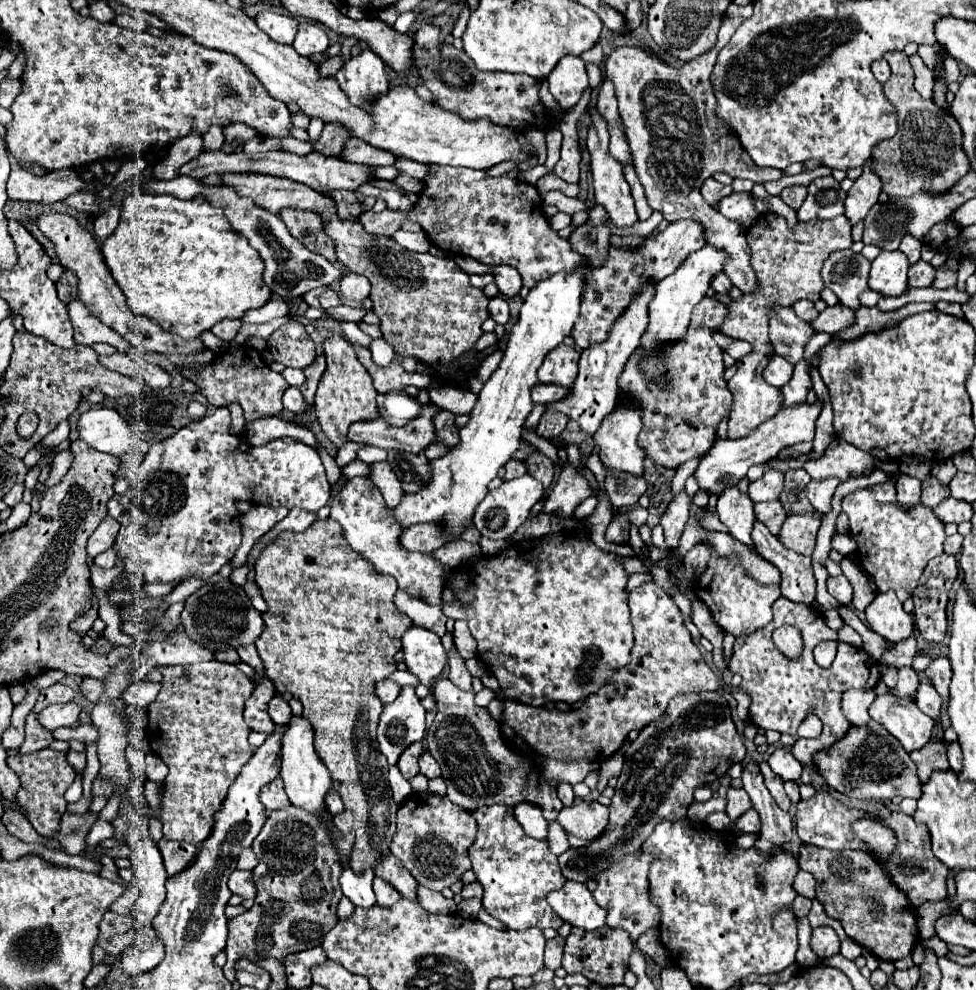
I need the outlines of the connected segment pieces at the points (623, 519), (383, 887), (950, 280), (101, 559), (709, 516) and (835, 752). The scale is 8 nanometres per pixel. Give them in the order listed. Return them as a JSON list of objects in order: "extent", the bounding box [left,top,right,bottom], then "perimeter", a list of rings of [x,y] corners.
[{"extent":[605,511,629,545],"perimeter":[[[617,511],[617,515],[613,517],[611,525],[607,527],[605,539],[609,543],[617,543],[617,545],[629,541],[629,517],[623,511]]]},{"extent":[373,877,401,907],"perimeter":[[[379,877],[373,879],[373,891],[377,895],[377,905],[381,907],[391,907],[397,903],[397,899],[401,899],[401,895],[397,895],[397,891],[393,891],[393,887],[389,887],[389,883]]]},{"extent":[933,267,957,289],"perimeter":[[[939,267],[935,281],[933,281],[933,287],[935,289],[949,289],[949,287],[955,287],[955,283],[957,283],[957,273],[947,271],[945,267]]]},{"extent":[93,549,117,569],"perimeter":[[[109,549],[109,551],[101,553],[101,555],[97,555],[93,561],[95,561],[95,565],[97,565],[97,567],[111,569],[111,567],[115,567],[115,561],[117,561],[117,557],[115,557],[115,551],[113,551],[113,549]]]},{"extent":[699,509,727,531],"perimeter":[[[705,509],[705,513],[701,513],[699,517],[701,517],[701,525],[703,525],[705,529],[711,529],[711,531],[727,531],[725,525],[719,521],[719,517],[713,515],[713,513],[709,513],[707,509]]]},{"extent":[817,721,921,801],"perimeter":[[[871,721],[869,727],[851,727],[849,735],[837,741],[831,751],[817,753],[819,761],[817,767],[825,779],[825,783],[849,797],[861,801],[875,801],[875,799],[893,799],[895,795],[901,797],[921,797],[921,781],[915,775],[915,765],[909,759],[909,753],[899,753],[899,741],[889,735],[879,723]]]}]

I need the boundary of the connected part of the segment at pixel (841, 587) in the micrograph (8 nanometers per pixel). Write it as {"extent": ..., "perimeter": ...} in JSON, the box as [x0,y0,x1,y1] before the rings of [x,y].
{"extent":[827,575,853,605],"perimeter":[[[837,575],[837,577],[829,577],[827,579],[827,591],[841,603],[841,605],[849,605],[853,599],[853,587],[847,581],[845,575]]]}

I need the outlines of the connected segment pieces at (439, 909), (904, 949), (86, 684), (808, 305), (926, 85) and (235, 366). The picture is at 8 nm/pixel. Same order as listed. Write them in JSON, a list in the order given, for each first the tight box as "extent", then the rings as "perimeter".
[{"extent":[417,885,457,913],"perimeter":[[[419,885],[417,889],[419,893],[419,905],[423,909],[427,909],[429,913],[455,913],[457,905],[453,899],[445,899],[441,893],[433,893],[433,891],[425,891],[425,887]]]},{"extent":[799,845,919,961],"perimeter":[[[813,845],[799,847],[801,869],[817,879],[817,899],[823,903],[825,913],[841,921],[845,933],[859,945],[871,949],[879,959],[897,961],[909,955],[915,947],[919,933],[915,915],[901,915],[909,905],[905,895],[887,879],[881,865],[865,851],[831,851]]]},{"extent":[81,677,105,705],"perimeter":[[[85,677],[83,683],[81,683],[81,691],[93,705],[97,705],[101,701],[103,693],[105,693],[105,683],[101,683],[97,679],[91,679],[91,677]]]},{"extent":[793,299,819,321],"perimeter":[[[799,299],[797,303],[793,303],[793,309],[795,309],[797,317],[801,317],[803,321],[813,321],[819,315],[815,305],[811,301],[805,301],[805,299]]]},{"extent":[909,53,933,99],"perimeter":[[[917,53],[909,57],[909,62],[915,71],[915,89],[923,95],[923,99],[931,99],[933,97],[933,73],[923,65]]]},{"extent":[179,345,289,419],"perimeter":[[[243,345],[239,347],[235,353],[227,353],[227,355],[217,355],[213,365],[209,365],[207,369],[193,373],[185,367],[179,369],[189,381],[193,381],[201,393],[207,397],[207,401],[211,405],[227,405],[231,401],[239,403],[243,407],[245,419],[257,419],[257,417],[267,417],[267,415],[279,415],[283,405],[281,405],[281,397],[283,391],[289,387],[287,381],[281,377],[281,373],[275,373],[269,369],[269,365],[265,363],[265,359],[261,357],[261,353],[257,353],[255,349]]]}]

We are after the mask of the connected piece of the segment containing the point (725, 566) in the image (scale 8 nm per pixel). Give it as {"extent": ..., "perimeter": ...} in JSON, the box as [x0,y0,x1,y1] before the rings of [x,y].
{"extent":[695,553,781,635],"perimeter":[[[713,553],[705,573],[695,581],[695,593],[711,609],[711,615],[717,621],[717,625],[733,635],[743,635],[765,627],[773,617],[771,605],[781,595],[779,587],[755,583],[745,575],[741,567],[729,563],[727,559],[717,557],[717,553]]]}

